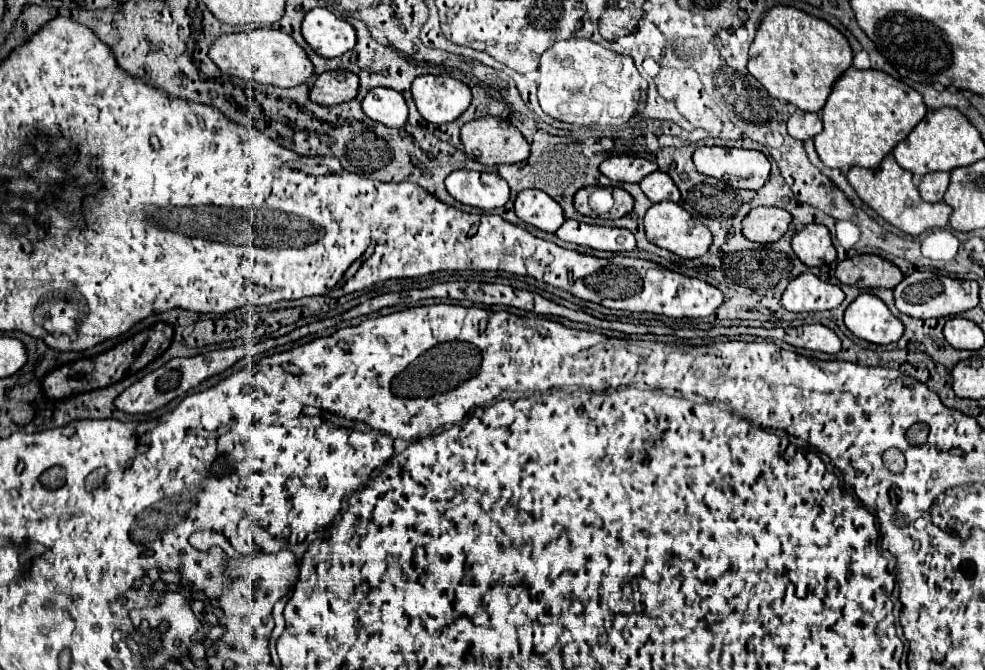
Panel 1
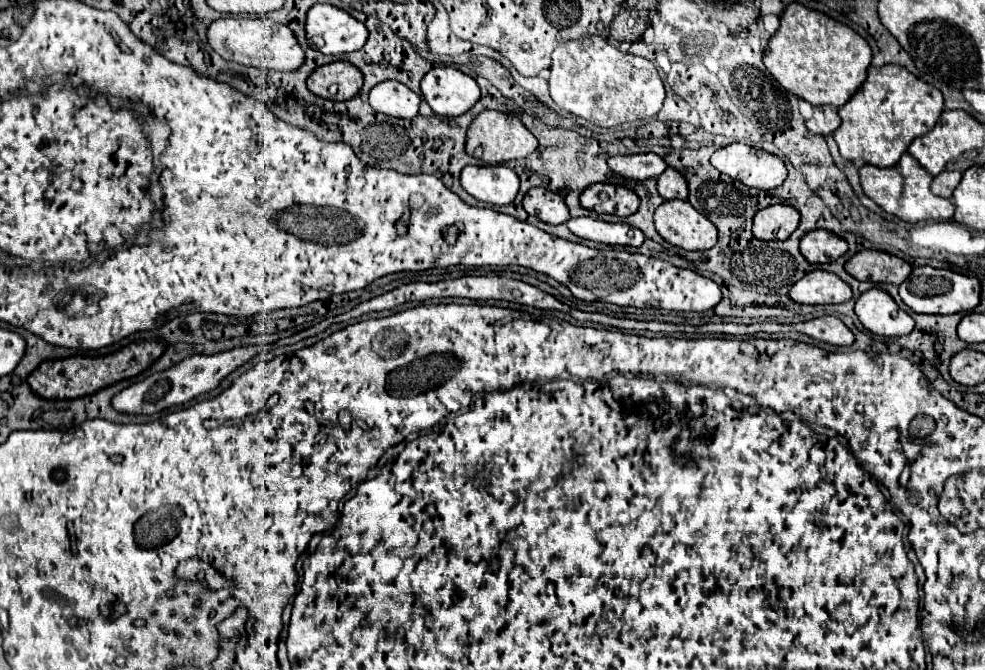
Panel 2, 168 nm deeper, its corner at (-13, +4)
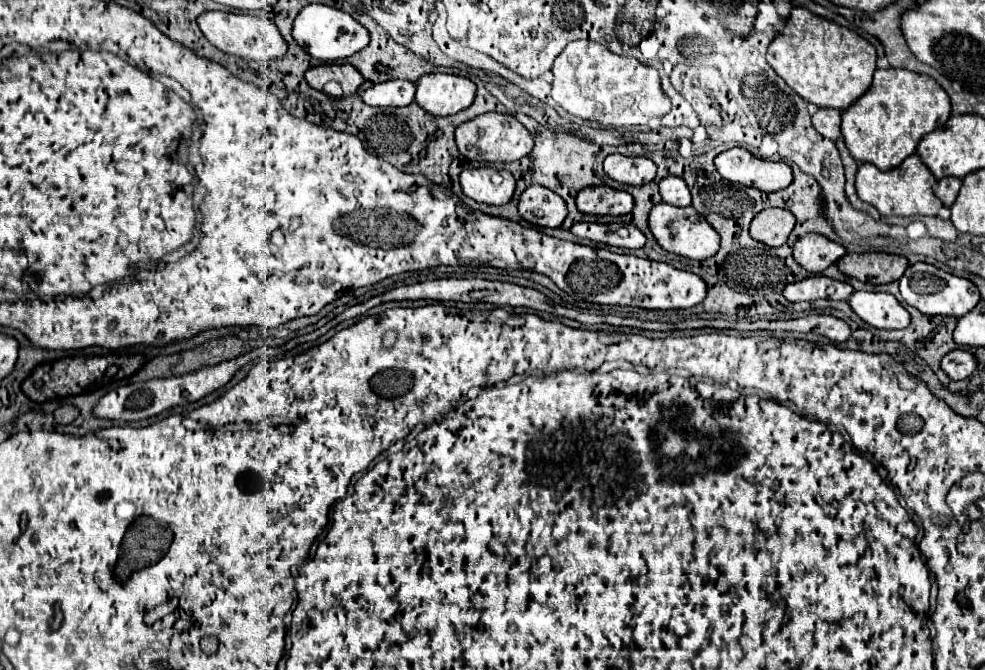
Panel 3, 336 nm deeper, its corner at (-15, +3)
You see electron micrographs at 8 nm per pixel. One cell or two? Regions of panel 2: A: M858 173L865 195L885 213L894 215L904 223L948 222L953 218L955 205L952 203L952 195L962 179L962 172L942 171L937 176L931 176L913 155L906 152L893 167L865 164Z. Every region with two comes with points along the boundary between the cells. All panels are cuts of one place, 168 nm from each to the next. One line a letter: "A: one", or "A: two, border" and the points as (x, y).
A: two, border (934, 176), (930, 182), (930, 190), (938, 196), (951, 200)

